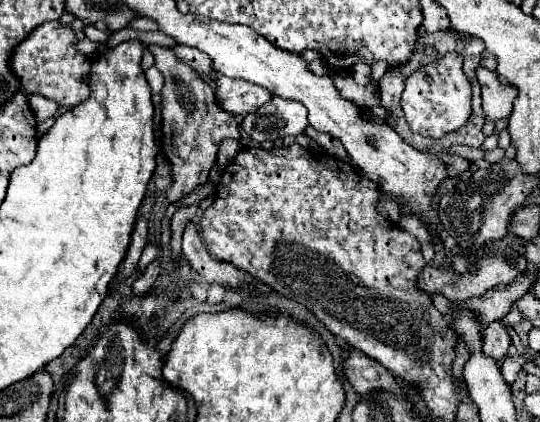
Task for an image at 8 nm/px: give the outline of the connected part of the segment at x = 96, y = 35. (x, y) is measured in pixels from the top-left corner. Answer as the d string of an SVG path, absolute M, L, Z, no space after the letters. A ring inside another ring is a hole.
M93 25L85 27L85 35L87 35L87 39L91 39L91 41L99 41L99 43L105 43L112 33L113 32L109 29L99 30L93 27Z

